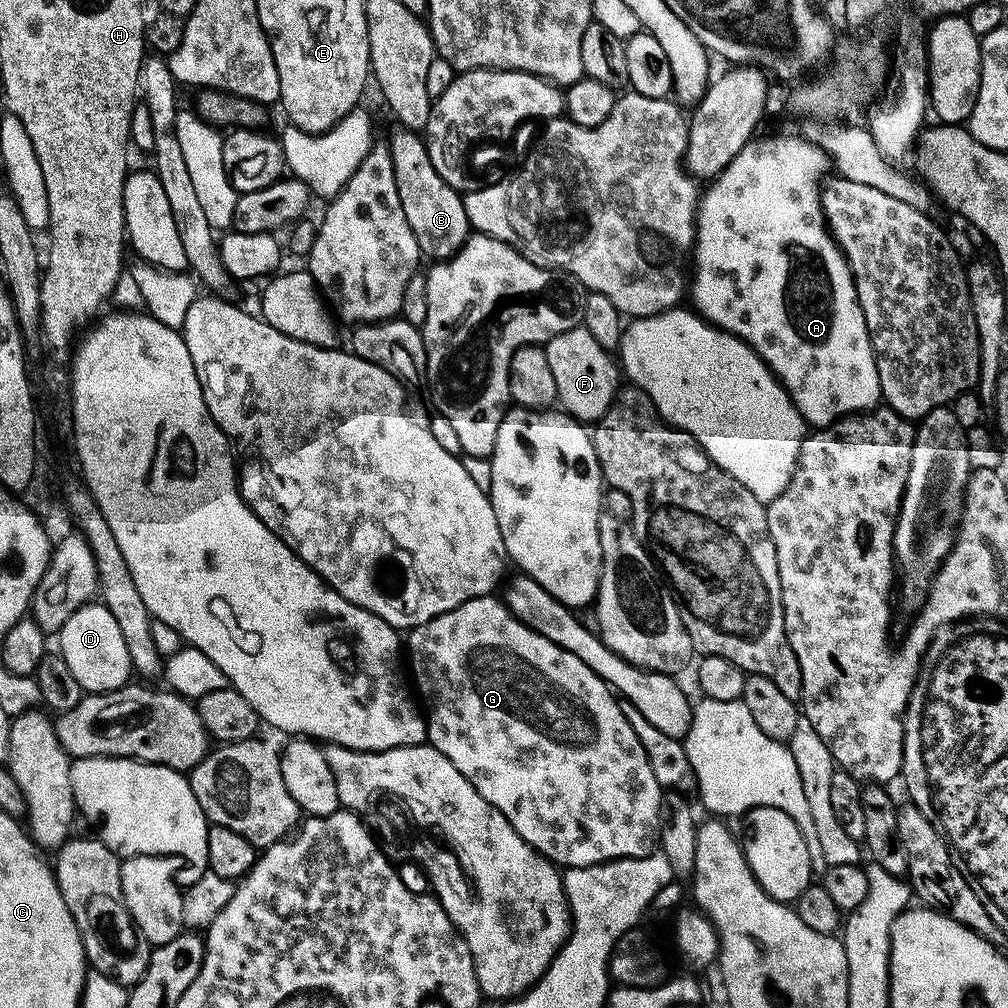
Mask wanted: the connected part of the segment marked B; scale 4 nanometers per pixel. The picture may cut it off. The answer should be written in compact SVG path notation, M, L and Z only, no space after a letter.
M403 126L394 127L386 137L390 158L394 162L394 183L398 186L398 198L402 202L402 211L421 253L425 257L433 256L433 261L451 260L454 253L468 241L470 225L466 218L464 197L434 170L430 154L424 145L424 137L419 131Z

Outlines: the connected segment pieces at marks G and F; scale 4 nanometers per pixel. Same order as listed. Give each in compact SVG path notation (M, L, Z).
M495 595L479 596L458 605L446 614L438 614L430 622L420 624L411 629L406 636L406 656L412 659L412 676L416 679L416 688L420 691L419 699L428 703L426 708L426 740L437 748L471 784L490 806L499 810L505 818L518 830L518 834L535 852L548 857L553 864L565 869L585 868L595 864L605 864L608 860L639 860L641 856L653 855L658 844L662 817L662 789L658 778L654 778L654 770L650 770L650 762L646 758L646 750L642 742L638 742L638 734L634 734L634 726L626 722L626 714L622 714L620 700L613 689L582 658L574 658L574 654L559 648L549 638L536 633L523 623L503 599L495 600Z
M583 326L565 332L559 331L549 340L552 341L546 344L544 353L550 362L550 371L554 373L559 407L573 420L600 420L622 384L622 368L617 357L600 343L597 336L590 334L590 330Z

